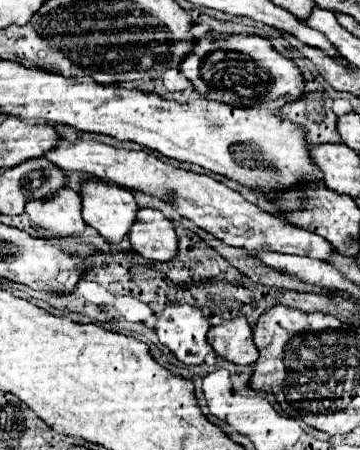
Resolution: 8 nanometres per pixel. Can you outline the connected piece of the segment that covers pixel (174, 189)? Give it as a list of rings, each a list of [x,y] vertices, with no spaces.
[[[81,140],[81,142],[59,142],[57,148],[49,150],[45,158],[57,164],[63,170],[79,170],[91,172],[99,178],[105,178],[123,188],[137,188],[147,194],[153,194],[161,200],[171,200],[181,216],[195,222],[195,226],[207,230],[209,234],[217,236],[229,246],[241,246],[247,250],[271,250],[283,254],[297,254],[309,256],[317,260],[327,260],[329,252],[333,250],[331,244],[303,228],[283,222],[281,218],[261,210],[259,206],[247,202],[239,192],[231,190],[223,182],[215,180],[209,174],[195,174],[189,170],[175,168],[163,160],[159,160],[151,152],[133,152],[133,150],[119,150],[109,144],[101,144],[95,140]]]

